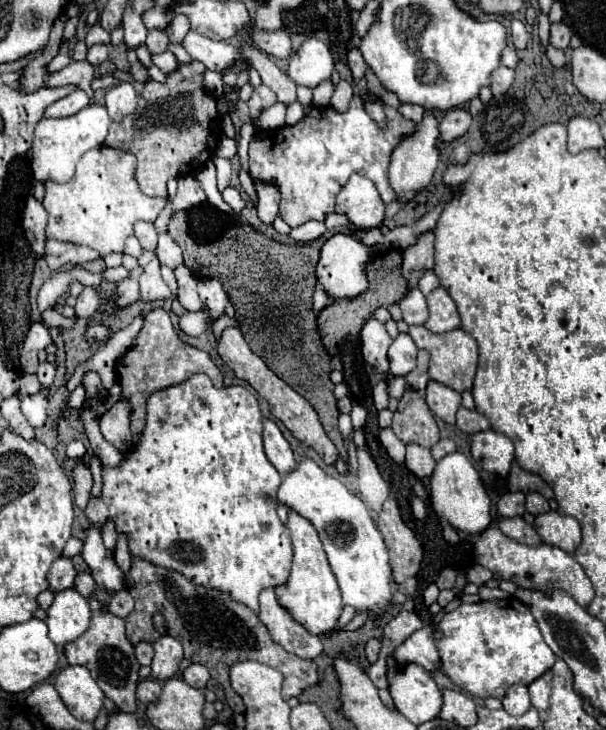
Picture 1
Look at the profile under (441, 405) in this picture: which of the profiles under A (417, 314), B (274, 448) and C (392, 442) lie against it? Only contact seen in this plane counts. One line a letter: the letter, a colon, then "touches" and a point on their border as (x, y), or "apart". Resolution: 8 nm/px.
A: apart
B: apart
C: apart

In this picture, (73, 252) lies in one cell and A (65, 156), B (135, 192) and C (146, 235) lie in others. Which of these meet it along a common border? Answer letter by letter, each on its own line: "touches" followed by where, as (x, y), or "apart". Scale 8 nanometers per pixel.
A: apart
B: touches (77, 243)
C: apart

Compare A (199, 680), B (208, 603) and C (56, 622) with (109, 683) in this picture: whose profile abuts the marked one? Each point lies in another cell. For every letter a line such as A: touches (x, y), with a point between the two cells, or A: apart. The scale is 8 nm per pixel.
A: apart
B: touches (126, 633)
C: touches (82, 634)

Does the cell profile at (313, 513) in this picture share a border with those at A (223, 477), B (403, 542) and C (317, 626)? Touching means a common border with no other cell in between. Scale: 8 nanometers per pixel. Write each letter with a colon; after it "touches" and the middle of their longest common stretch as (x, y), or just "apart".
A: touches (277, 490)
B: touches (388, 555)
C: touches (324, 551)

